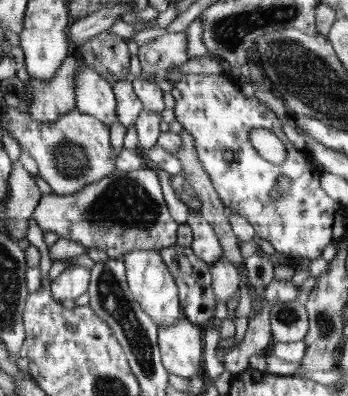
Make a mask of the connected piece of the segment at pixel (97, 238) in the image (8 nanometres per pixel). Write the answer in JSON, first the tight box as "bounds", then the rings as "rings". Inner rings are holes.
{"bounds":[31,167,176,259],"rings":[[[145,167],[132,172],[116,170],[114,173],[110,173],[107,177],[102,178],[102,180],[85,186],[79,193],[66,196],[54,194],[42,195],[38,206],[36,206],[35,212],[31,216],[43,232],[54,232],[58,234],[59,238],[78,242],[86,249],[100,249],[106,252],[109,258],[122,259],[128,252],[136,250],[161,250],[169,248],[172,244],[176,244],[176,222],[172,220],[172,216],[170,216],[170,212],[168,212],[168,206],[166,206],[166,202],[164,202],[164,198],[162,198],[162,188],[160,188],[160,182],[158,182],[156,173],[157,172],[154,172],[154,169]]]}

